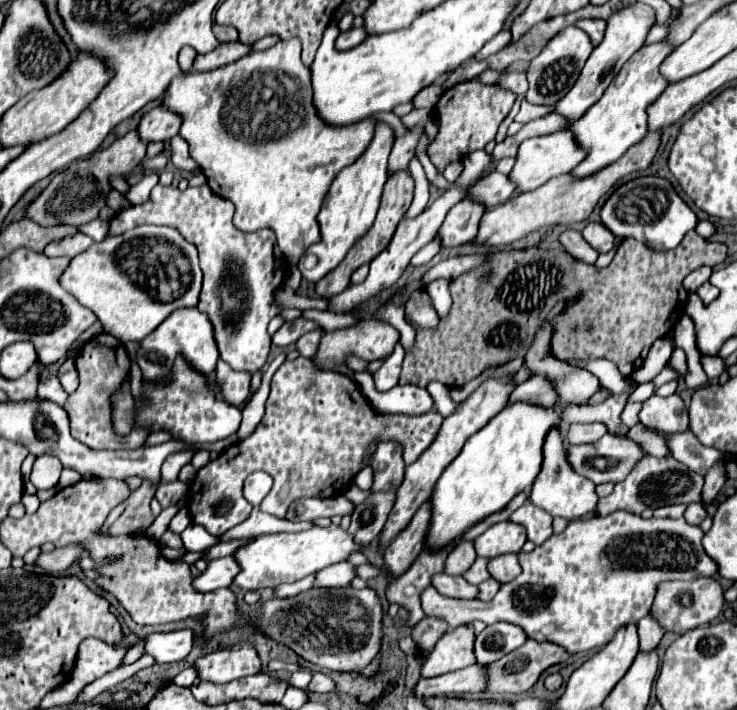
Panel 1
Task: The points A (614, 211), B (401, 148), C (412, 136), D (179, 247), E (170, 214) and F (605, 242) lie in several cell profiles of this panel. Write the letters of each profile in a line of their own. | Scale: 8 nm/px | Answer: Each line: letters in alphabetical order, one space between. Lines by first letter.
A
B C
D
E
F

